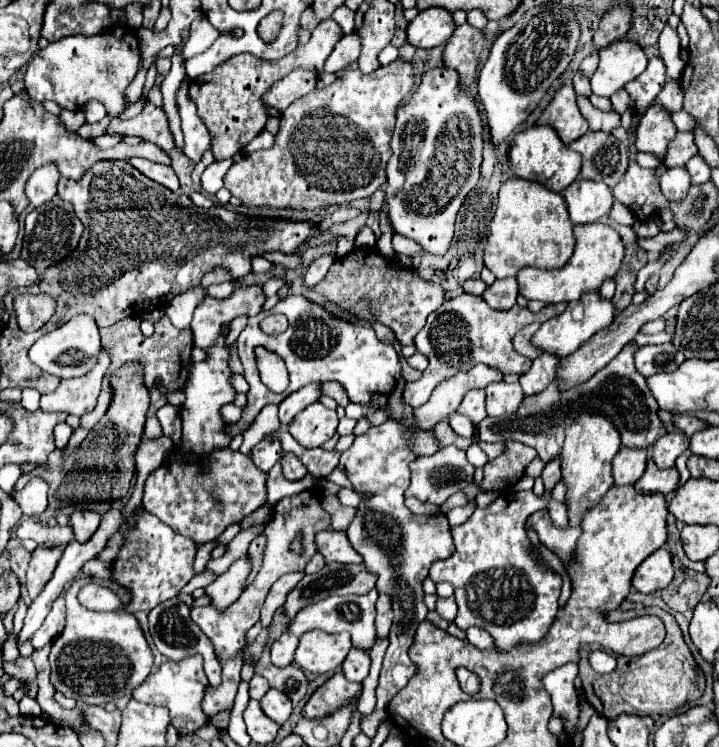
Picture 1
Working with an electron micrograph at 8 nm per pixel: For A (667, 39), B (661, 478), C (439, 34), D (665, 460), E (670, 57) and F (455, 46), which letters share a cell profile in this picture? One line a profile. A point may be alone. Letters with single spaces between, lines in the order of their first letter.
A E
B
C
D
F

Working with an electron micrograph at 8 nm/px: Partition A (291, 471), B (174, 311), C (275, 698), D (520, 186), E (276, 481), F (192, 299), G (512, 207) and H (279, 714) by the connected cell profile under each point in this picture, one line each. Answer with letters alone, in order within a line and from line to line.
A
B F
C H
D G
E

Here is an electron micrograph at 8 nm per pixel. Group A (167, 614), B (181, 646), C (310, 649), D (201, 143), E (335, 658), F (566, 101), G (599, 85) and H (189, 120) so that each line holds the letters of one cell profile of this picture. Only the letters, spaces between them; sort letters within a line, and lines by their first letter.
A B
C E
D H
F
G

